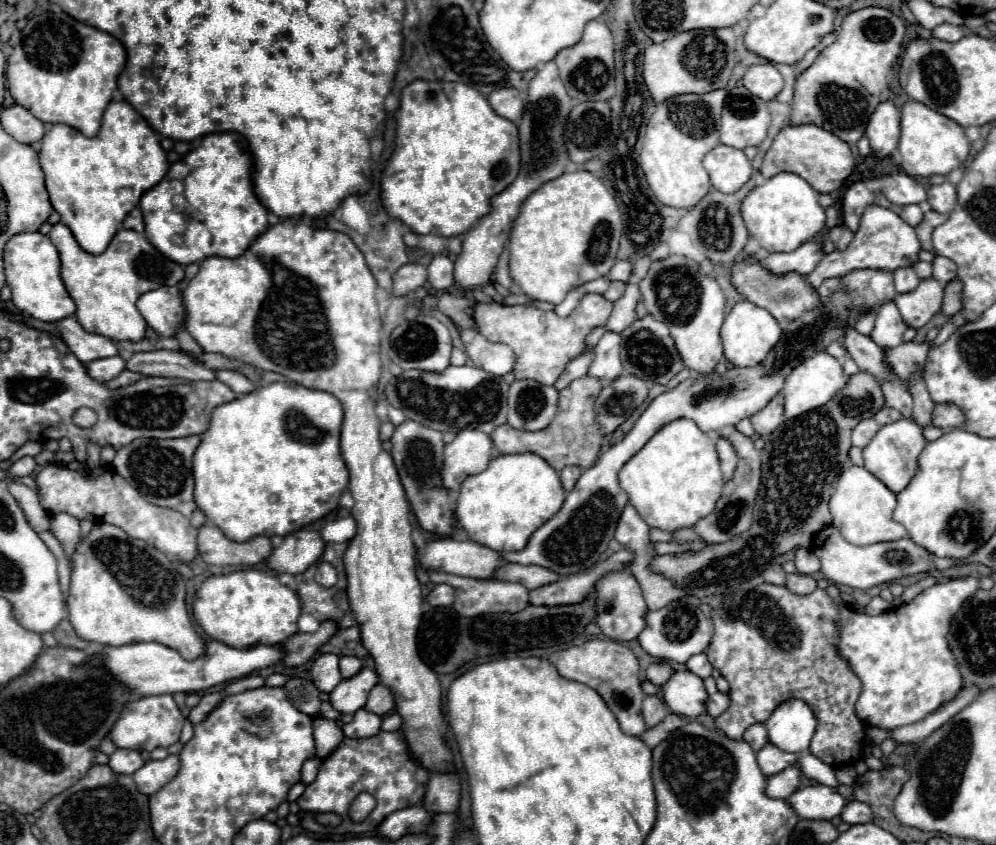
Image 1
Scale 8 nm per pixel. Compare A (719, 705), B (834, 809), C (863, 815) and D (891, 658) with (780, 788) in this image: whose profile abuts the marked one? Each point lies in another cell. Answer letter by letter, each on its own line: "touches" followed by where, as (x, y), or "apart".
A: apart
B: touches (794, 791)
C: apart
D: apart

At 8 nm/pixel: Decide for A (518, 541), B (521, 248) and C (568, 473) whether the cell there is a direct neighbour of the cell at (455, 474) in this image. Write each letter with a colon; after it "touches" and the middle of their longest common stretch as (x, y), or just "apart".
A: touches (475, 473)
B: apart
C: apart

